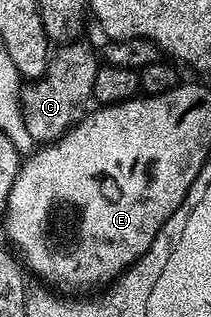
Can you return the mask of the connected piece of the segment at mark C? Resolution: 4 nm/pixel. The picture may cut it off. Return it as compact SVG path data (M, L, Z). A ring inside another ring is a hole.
M82 43L64 44L62 48L54 54L51 64L48 66L47 74L39 78L38 81L28 84L22 90L22 106L25 123L28 125L29 132L36 143L54 143L59 138L64 137L77 122L83 120L89 112L87 103L92 100L94 95L94 77L100 69L100 62L95 62L97 53Z

